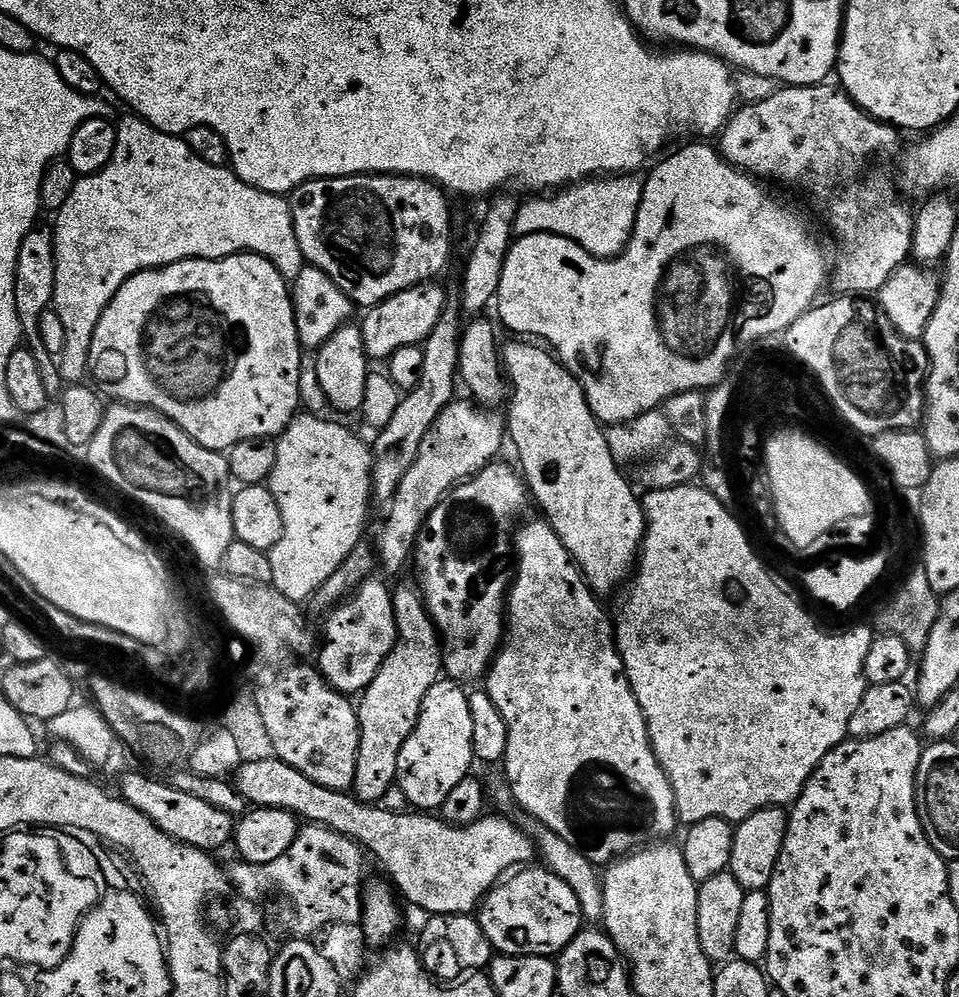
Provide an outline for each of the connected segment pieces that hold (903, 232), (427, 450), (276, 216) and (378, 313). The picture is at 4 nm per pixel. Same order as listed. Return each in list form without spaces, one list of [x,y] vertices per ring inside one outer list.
[[[831,83],[813,84],[810,88],[797,88],[795,86],[784,86],[777,90],[766,102],[754,102],[744,104],[739,110],[733,112],[731,120],[724,126],[718,137],[718,151],[729,164],[741,172],[747,172],[761,181],[777,180],[780,184],[785,184],[788,188],[801,188],[808,195],[808,200],[817,208],[824,212],[824,220],[832,227],[832,232],[836,235],[836,240],[840,243],[840,265],[834,268],[834,284],[836,280],[837,293],[851,294],[856,298],[864,298],[869,294],[879,293],[882,286],[886,286],[889,280],[903,264],[909,263],[912,254],[912,231],[916,226],[913,209],[908,209],[900,201],[900,196],[896,193],[896,188],[884,176],[868,176],[868,160],[875,156],[888,156],[900,144],[901,133],[893,128],[891,124],[884,124],[881,120],[876,120],[873,116],[867,116],[854,101],[852,101],[843,90],[831,88]]]
[[[453,400],[446,410],[442,410],[442,414],[438,414],[434,426],[422,442],[422,450],[418,450],[414,466],[410,466],[406,478],[402,478],[402,486],[398,486],[396,497],[392,499],[392,507],[386,514],[388,522],[380,540],[380,556],[392,572],[402,571],[404,563],[413,559],[418,537],[428,523],[428,515],[438,507],[441,500],[453,488],[477,476],[484,467],[493,463],[504,444],[506,448],[505,417],[496,413],[499,411],[465,400]]]
[[[128,114],[124,121],[119,121],[116,124],[116,149],[110,158],[110,162],[101,172],[95,172],[92,176],[79,177],[74,186],[74,194],[70,194],[66,206],[62,206],[59,212],[55,213],[54,235],[56,238],[57,280],[54,286],[52,303],[62,320],[62,324],[65,326],[65,350],[63,355],[59,357],[60,372],[64,375],[65,381],[80,382],[89,375],[88,359],[90,358],[90,346],[94,342],[94,330],[98,330],[98,322],[102,318],[106,306],[110,306],[114,294],[118,294],[118,290],[122,285],[130,277],[137,276],[139,272],[146,272],[149,268],[165,268],[167,264],[177,264],[183,260],[221,260],[227,256],[241,254],[255,254],[266,258],[289,282],[295,282],[300,271],[306,267],[304,255],[298,246],[298,238],[294,234],[291,203],[283,195],[275,192],[263,192],[246,182],[242,182],[242,178],[238,178],[231,167],[219,168],[218,165],[203,160],[186,141],[187,139],[171,136],[162,130],[158,130],[135,114]]]
[[[440,282],[415,284],[412,288],[402,290],[367,309],[363,313],[364,324],[359,325],[359,330],[364,339],[369,361],[387,362],[394,353],[402,350],[402,346],[423,345],[434,330],[434,326],[438,326],[444,307],[448,305],[448,297],[449,293],[444,292]]]

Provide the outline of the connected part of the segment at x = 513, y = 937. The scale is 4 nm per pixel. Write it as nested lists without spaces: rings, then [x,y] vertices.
[[[528,866],[509,875],[484,897],[478,909],[482,930],[497,953],[556,958],[582,930],[585,919],[574,890],[547,867],[536,867]]]

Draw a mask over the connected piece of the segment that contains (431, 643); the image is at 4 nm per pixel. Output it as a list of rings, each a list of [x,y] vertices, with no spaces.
[[[404,584],[395,589],[392,601],[396,615],[396,645],[382,662],[374,682],[370,682],[358,700],[360,745],[358,770],[354,770],[351,791],[364,804],[383,801],[386,792],[396,784],[398,754],[402,754],[406,738],[410,738],[414,726],[418,726],[422,702],[430,686],[442,678],[442,641],[424,603],[423,591],[417,585],[415,588],[412,584]]]

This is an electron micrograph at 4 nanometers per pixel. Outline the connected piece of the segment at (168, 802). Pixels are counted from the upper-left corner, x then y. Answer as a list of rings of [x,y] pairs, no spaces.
[[[128,772],[120,780],[119,795],[134,810],[146,814],[154,826],[158,826],[175,840],[188,844],[192,848],[200,848],[203,852],[216,854],[219,848],[224,848],[234,840],[234,817],[209,806],[194,794],[182,794],[182,790],[172,787],[171,783],[160,780],[147,780],[140,772]]]

